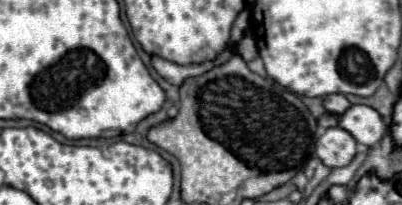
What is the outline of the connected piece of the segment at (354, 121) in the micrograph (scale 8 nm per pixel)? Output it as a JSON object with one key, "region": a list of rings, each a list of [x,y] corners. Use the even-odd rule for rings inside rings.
{"region":[[[351,105],[343,115],[339,115],[339,127],[351,133],[355,141],[365,147],[379,143],[385,133],[381,115],[367,105]]]}

